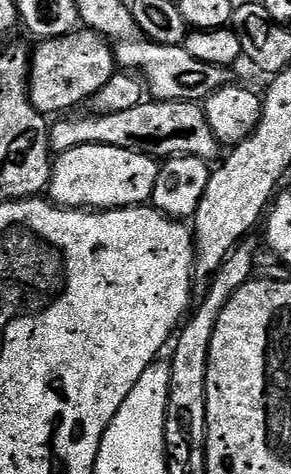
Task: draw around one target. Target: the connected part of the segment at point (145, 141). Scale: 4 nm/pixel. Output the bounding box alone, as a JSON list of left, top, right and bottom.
[49,99,221,162]

